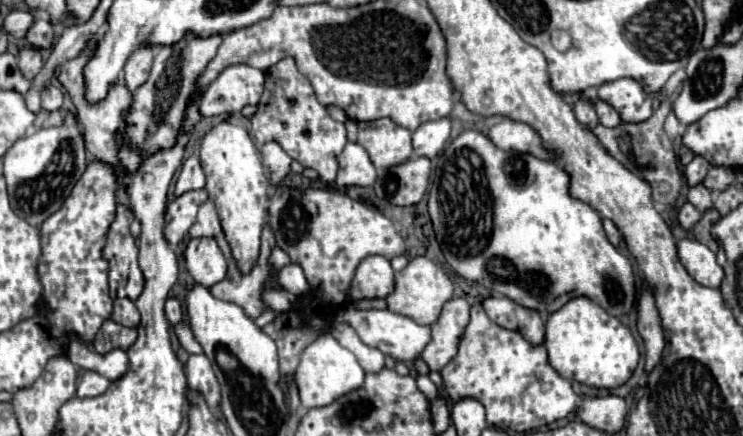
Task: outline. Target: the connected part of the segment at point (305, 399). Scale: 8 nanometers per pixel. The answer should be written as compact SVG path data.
M320 334L312 344L308 344L300 356L300 364L296 368L296 384L300 390L300 400L304 408L316 408L326 406L334 402L336 398L348 394L350 390L356 390L364 382L364 370L360 368L356 356L340 346L332 334Z

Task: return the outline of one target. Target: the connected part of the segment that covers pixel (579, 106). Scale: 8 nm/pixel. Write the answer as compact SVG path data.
M580 98L580 100L574 104L574 114L576 114L576 120L578 120L580 124L584 124L586 128L598 126L598 116L596 116L596 112L594 112L594 104L592 104L592 102Z

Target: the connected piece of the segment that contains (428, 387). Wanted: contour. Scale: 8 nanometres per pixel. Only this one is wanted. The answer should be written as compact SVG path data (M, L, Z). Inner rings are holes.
M420 374L418 376L418 388L430 398L430 402L436 398L436 394L438 394L438 388L436 388L436 384L426 376L426 374Z

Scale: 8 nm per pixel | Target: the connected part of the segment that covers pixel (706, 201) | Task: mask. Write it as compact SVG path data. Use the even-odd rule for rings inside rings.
M698 184L698 186L690 188L690 192L688 192L688 202L690 202L692 206L696 206L696 210L700 210L700 212L706 212L708 208L712 208L710 192L706 190L704 184Z

